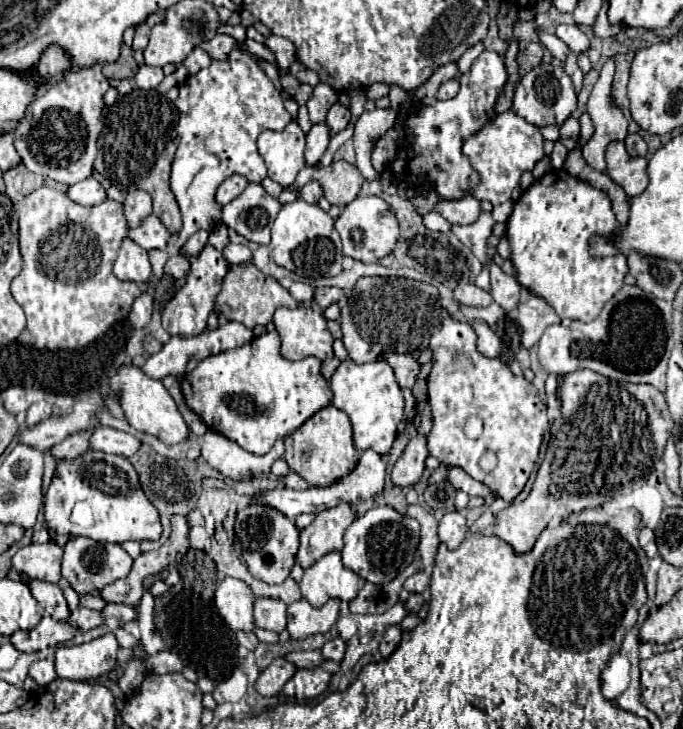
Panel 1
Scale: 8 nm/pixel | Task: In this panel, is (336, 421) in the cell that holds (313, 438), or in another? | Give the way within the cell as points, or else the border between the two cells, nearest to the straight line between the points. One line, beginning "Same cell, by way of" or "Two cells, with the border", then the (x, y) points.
Same cell, by way of (325, 427)

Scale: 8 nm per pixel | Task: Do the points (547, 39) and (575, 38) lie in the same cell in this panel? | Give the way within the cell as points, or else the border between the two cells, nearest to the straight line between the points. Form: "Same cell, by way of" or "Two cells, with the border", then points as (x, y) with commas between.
Two cells, with the border (555, 33), (557, 34), (557, 37), (561, 39), (561, 41), (564, 41), (568, 45), (568, 49)

